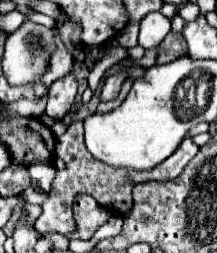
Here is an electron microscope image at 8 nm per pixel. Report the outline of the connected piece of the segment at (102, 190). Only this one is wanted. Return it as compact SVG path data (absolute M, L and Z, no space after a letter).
M75 120L67 126L65 134L57 138L57 146L55 146L55 158L61 158L65 162L65 170L57 170L57 176L53 180L51 186L51 196L49 200L43 204L43 212L41 216L35 220L35 228L39 234L45 234L49 230L61 232L61 234L71 234L75 232L75 222L73 222L73 204L71 198L75 198L75 194L85 192L89 196L93 196L101 206L113 210L113 212L129 212L131 208L131 188L135 182L147 181L166 181L173 180L181 172L189 162L189 158L193 158L197 154L199 146L193 142L193 136L187 136L181 146L177 148L175 154L171 154L165 162L158 164L153 170L135 172L135 170L125 170L125 168L111 168L105 166L103 162L97 162L89 150L85 150L83 144L83 120Z

